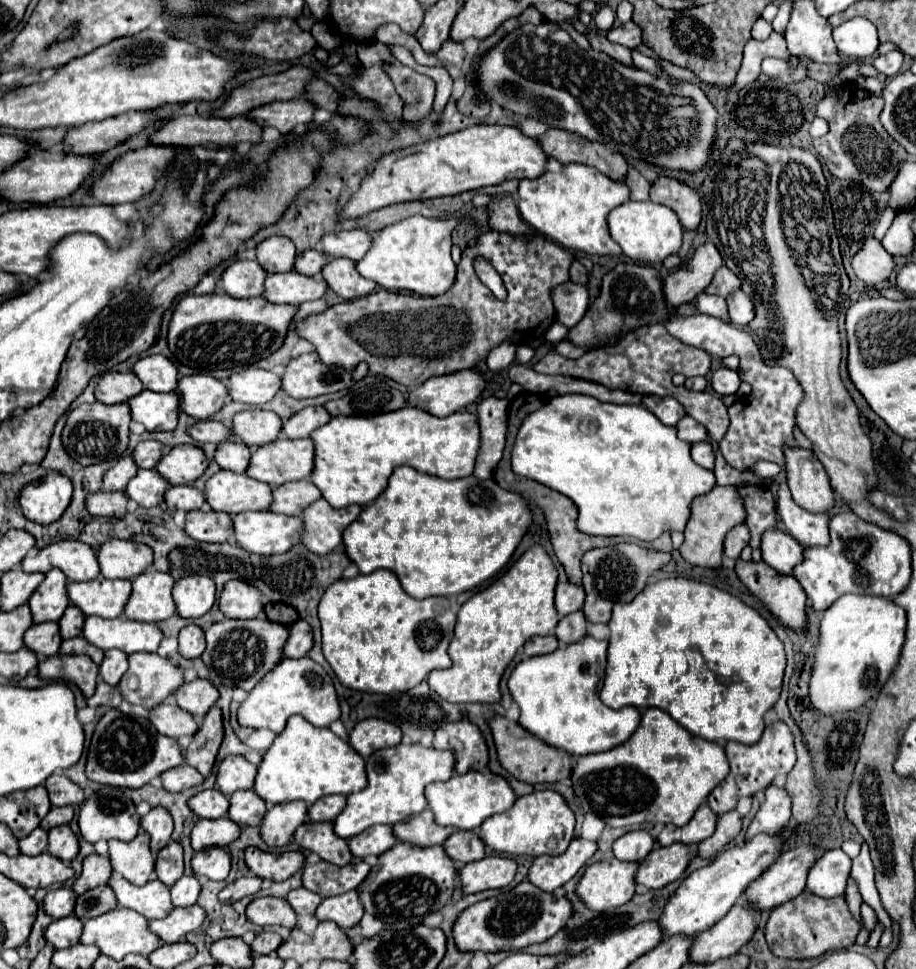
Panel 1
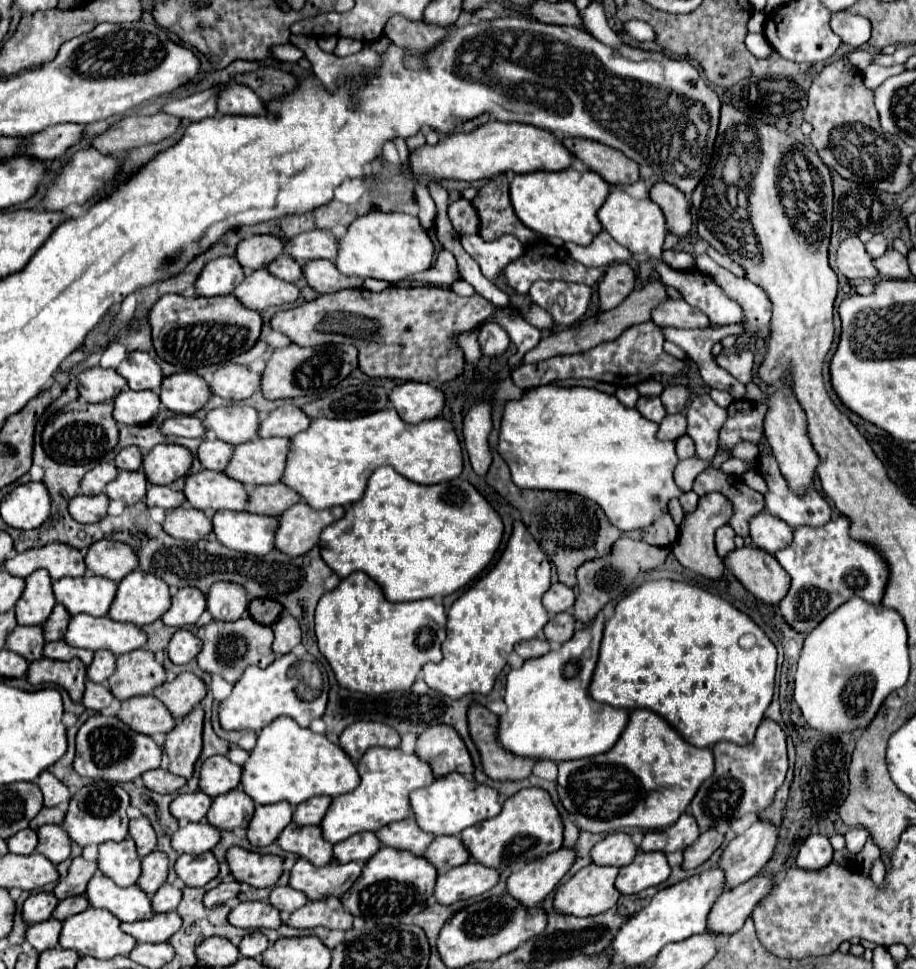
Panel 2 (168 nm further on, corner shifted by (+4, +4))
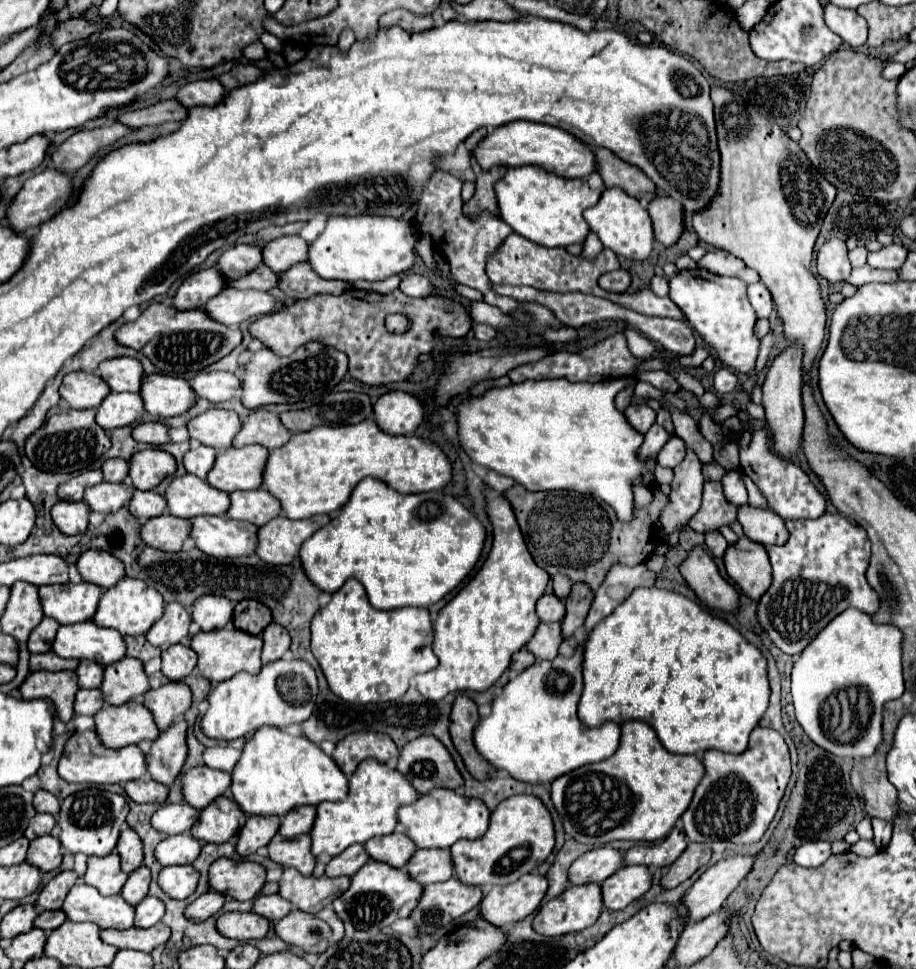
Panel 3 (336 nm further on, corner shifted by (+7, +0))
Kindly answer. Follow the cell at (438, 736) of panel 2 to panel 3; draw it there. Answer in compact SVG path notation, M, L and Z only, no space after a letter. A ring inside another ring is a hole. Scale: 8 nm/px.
M432 734L408 742L400 752L396 768L404 772L406 778L410 778L412 786L420 794L426 794L434 788L456 790L464 784L454 758L446 750L446 746Z

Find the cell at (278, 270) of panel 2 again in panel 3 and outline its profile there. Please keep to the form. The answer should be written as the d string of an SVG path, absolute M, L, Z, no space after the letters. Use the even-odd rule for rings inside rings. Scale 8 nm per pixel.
M260 264L252 274L244 276L244 278L240 278L236 282L230 282L228 286L234 286L234 288L254 288L254 290L272 290L274 286L278 286L278 280L280 280L280 274L276 274L268 266Z

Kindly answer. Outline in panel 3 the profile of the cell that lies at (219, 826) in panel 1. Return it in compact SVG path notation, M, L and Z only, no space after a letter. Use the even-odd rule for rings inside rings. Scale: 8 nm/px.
M176 834L166 836L156 846L156 858L162 866L174 866L174 864L192 864L202 850L200 840L196 840L192 834Z

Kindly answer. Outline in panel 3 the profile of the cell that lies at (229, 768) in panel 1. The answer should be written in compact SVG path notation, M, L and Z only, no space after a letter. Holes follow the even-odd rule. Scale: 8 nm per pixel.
M196 766L182 776L184 800L196 810L202 810L214 798L226 794L230 790L230 782L232 782L232 776L224 770Z

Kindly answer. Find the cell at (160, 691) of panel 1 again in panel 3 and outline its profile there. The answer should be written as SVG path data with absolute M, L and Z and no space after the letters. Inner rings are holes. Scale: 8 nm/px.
M122 658L116 664L104 668L104 682L100 686L104 700L108 704L120 706L128 700L140 698L150 690L148 676L144 672L144 664L136 658Z

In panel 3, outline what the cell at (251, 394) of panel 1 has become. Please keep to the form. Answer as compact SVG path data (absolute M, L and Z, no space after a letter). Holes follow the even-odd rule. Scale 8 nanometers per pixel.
M218 370L218 372L200 372L190 382L190 386L200 398L206 398L214 404L234 398L236 392L242 388L240 378L236 378L236 374L222 372L222 370Z

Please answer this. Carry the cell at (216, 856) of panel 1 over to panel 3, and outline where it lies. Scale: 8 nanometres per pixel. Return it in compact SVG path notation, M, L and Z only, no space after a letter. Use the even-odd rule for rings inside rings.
M190 864L162 868L162 872L158 876L158 882L160 882L162 890L166 894L170 894L172 898L178 898L178 900L194 894L194 890L198 886L198 880L200 880L200 872Z

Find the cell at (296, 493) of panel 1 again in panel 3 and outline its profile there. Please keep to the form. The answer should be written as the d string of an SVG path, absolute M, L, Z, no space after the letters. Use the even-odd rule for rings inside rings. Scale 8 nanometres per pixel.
M258 488L252 492L232 492L230 500L232 506L226 516L234 520L246 520L256 526L264 526L266 522L282 514L280 502L266 488Z

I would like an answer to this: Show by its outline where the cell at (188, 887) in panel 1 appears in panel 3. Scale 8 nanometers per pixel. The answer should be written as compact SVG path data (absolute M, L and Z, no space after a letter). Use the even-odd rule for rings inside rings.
M146 896L138 906L136 906L136 928L150 928L156 922L164 918L166 906L160 898Z

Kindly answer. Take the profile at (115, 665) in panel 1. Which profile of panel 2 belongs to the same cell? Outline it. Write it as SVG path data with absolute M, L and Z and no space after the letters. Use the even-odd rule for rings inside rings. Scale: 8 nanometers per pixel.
M107 650L95 652L93 662L87 666L87 678L91 682L105 682L115 670L115 660L117 658L111 652L107 652Z

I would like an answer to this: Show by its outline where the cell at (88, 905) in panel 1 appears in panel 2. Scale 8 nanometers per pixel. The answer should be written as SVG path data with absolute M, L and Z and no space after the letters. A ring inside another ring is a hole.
M71 896L71 898L65 898L65 900L61 900L61 902L57 904L57 910L53 912L53 918L57 918L57 920L63 922L65 918L69 918L69 916L73 916L73 914L83 912L87 906L89 906L89 902L87 902L85 896Z

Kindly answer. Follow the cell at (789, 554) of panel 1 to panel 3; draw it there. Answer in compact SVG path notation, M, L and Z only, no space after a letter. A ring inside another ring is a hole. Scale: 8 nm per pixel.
M744 504L738 514L738 522L744 528L744 534L762 546L772 546L772 544L784 544L788 540L788 530L784 520L774 514L772 510L764 508L754 508Z

